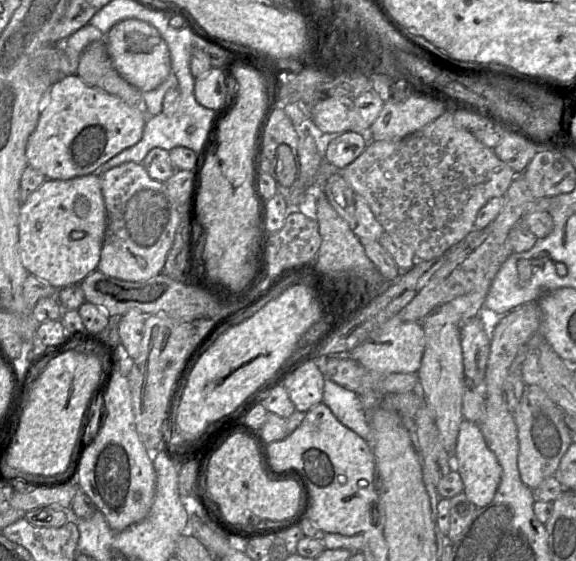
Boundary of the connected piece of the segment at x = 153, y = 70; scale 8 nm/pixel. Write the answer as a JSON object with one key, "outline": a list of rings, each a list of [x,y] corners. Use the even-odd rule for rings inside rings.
{"outline":[[[126,19],[116,23],[105,35],[104,41],[108,56],[116,71],[141,92],[148,92],[162,84],[172,72],[169,48],[151,24]]]}

